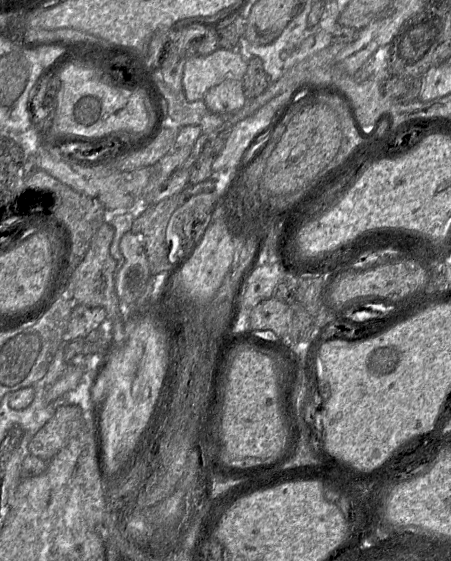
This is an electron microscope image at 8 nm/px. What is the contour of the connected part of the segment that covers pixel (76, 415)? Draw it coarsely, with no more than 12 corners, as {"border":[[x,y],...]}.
{"border":[[63,405],[28,453],[49,462],[82,429],[83,411]]}

